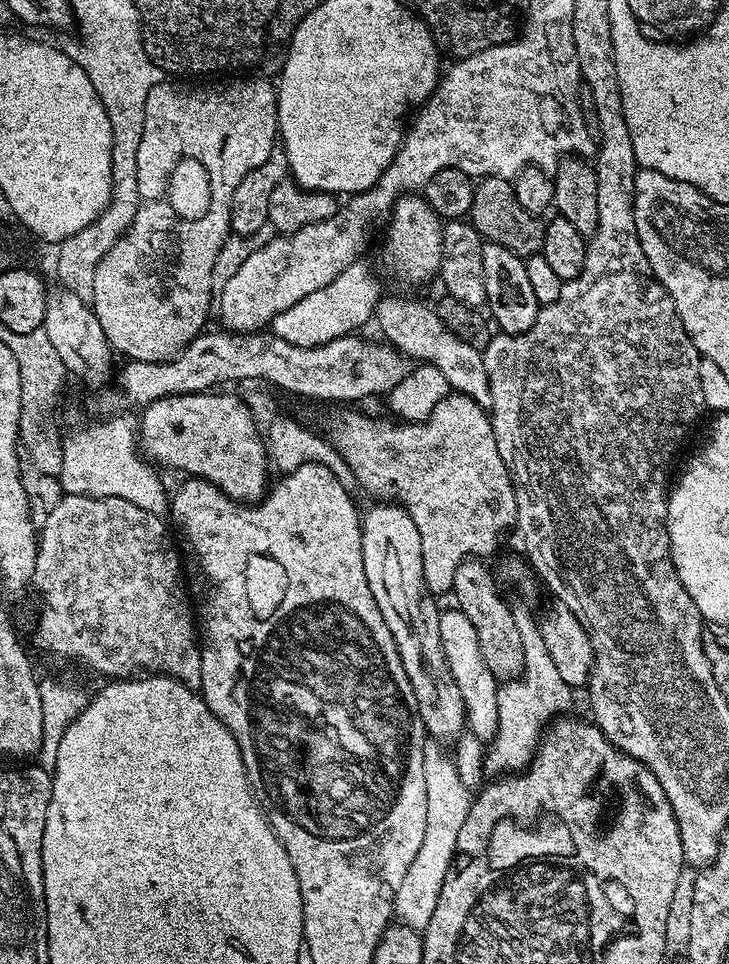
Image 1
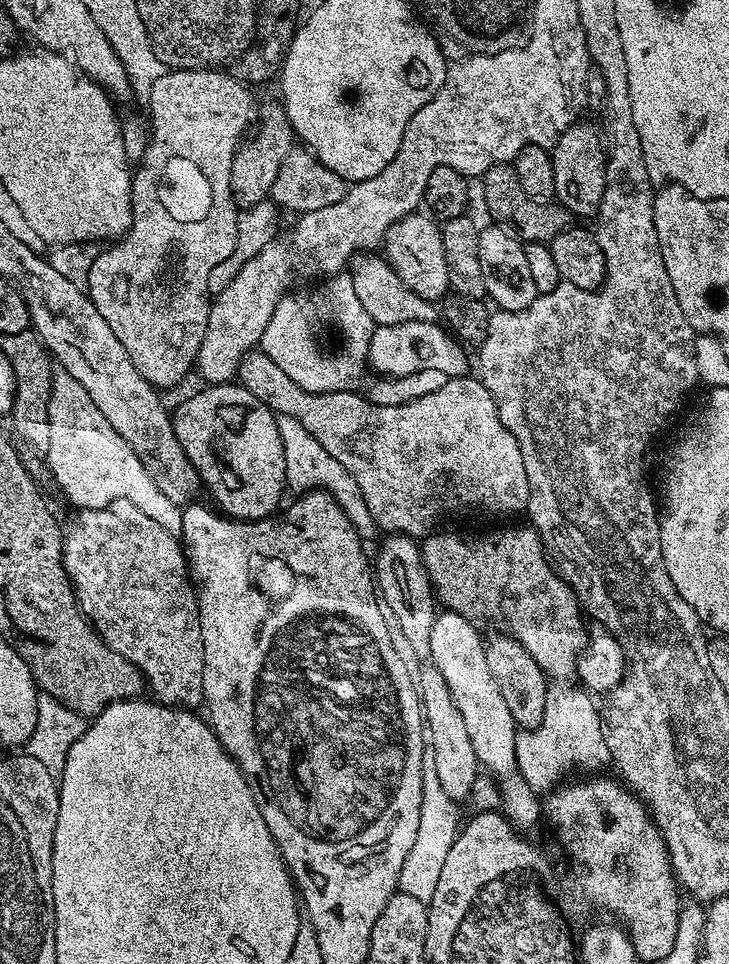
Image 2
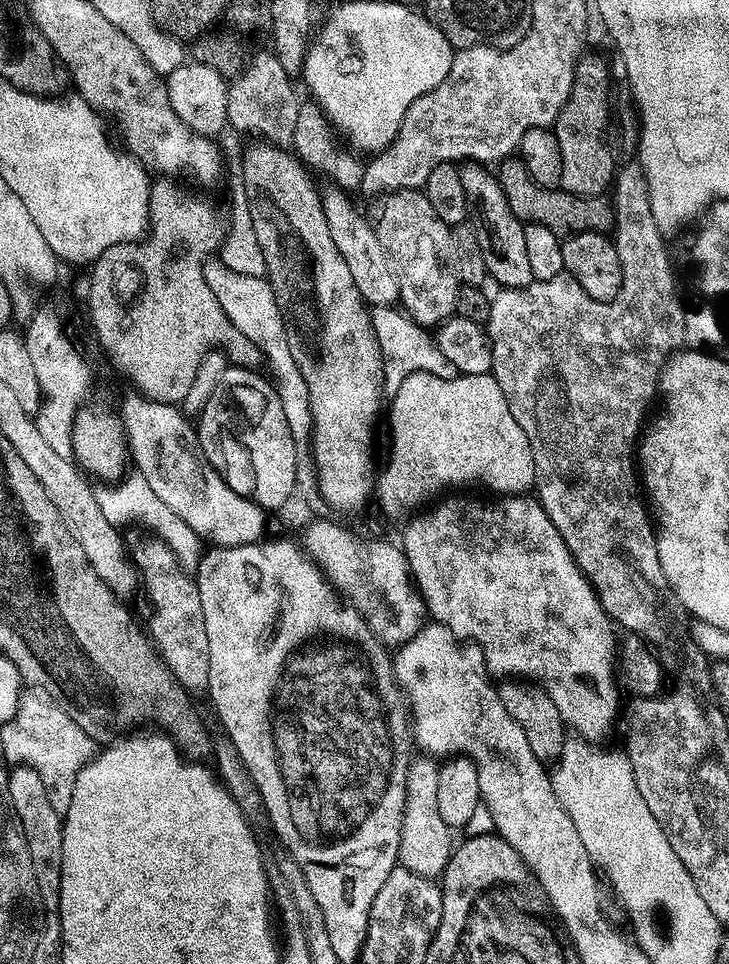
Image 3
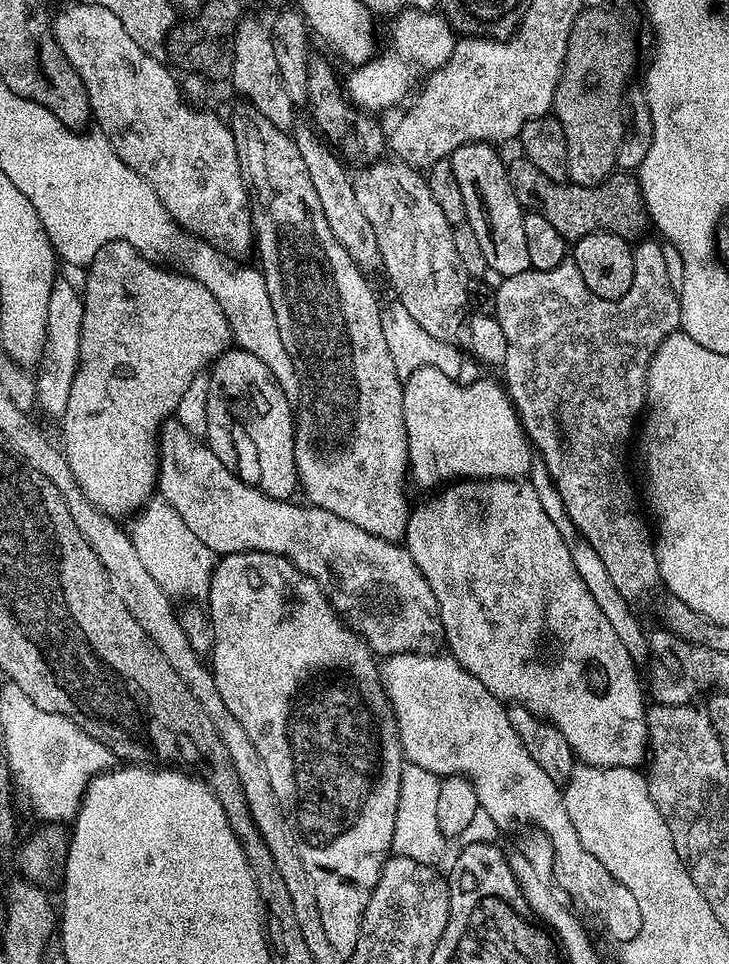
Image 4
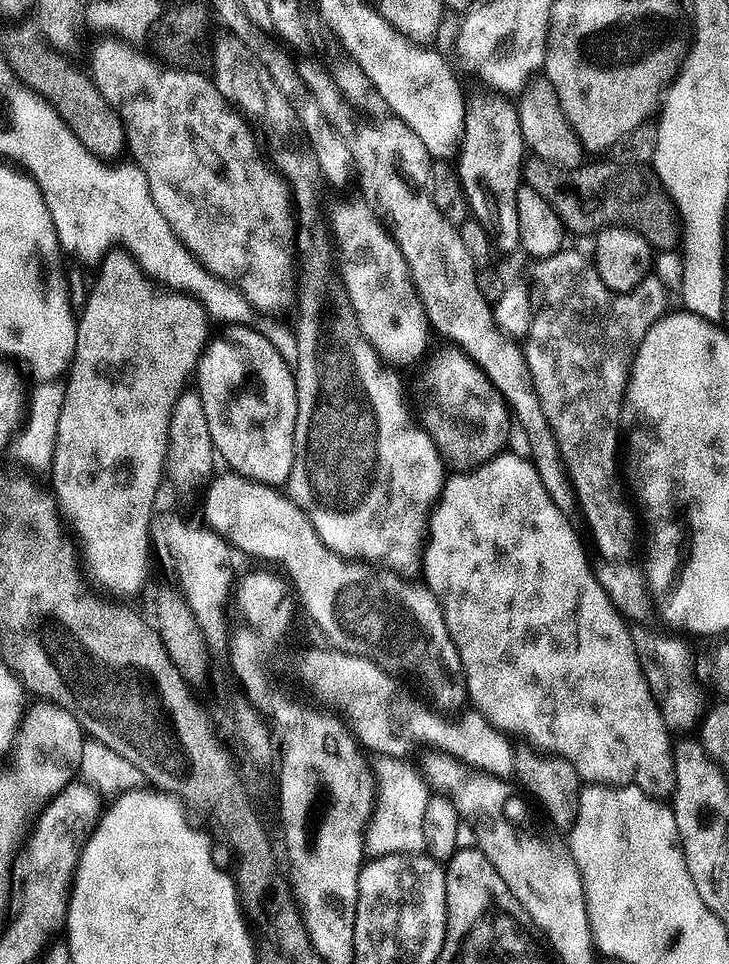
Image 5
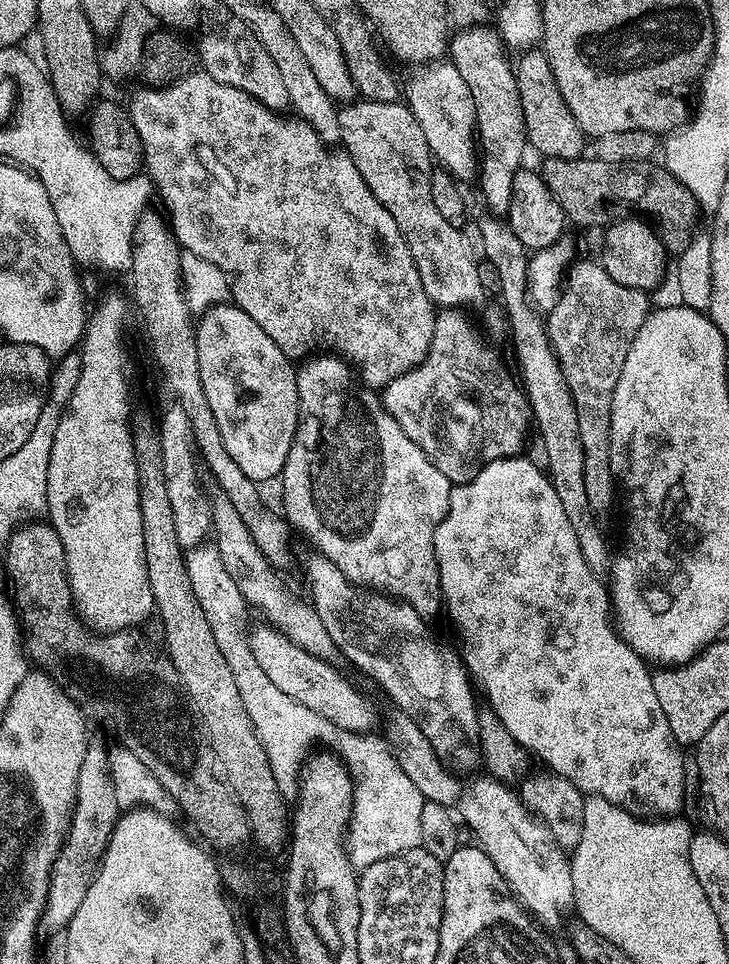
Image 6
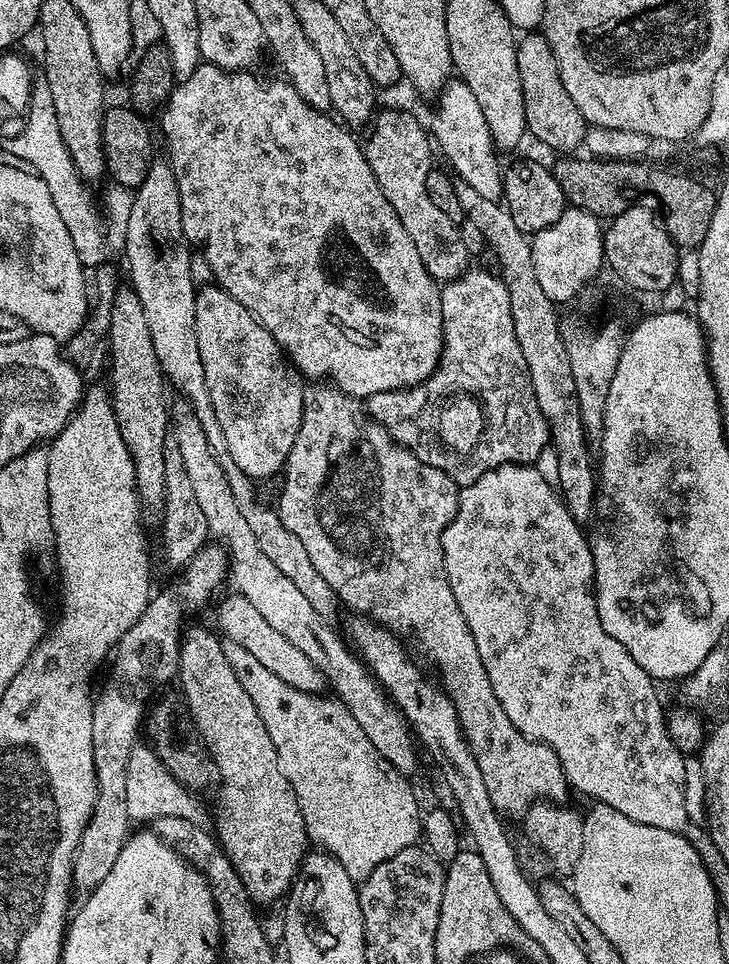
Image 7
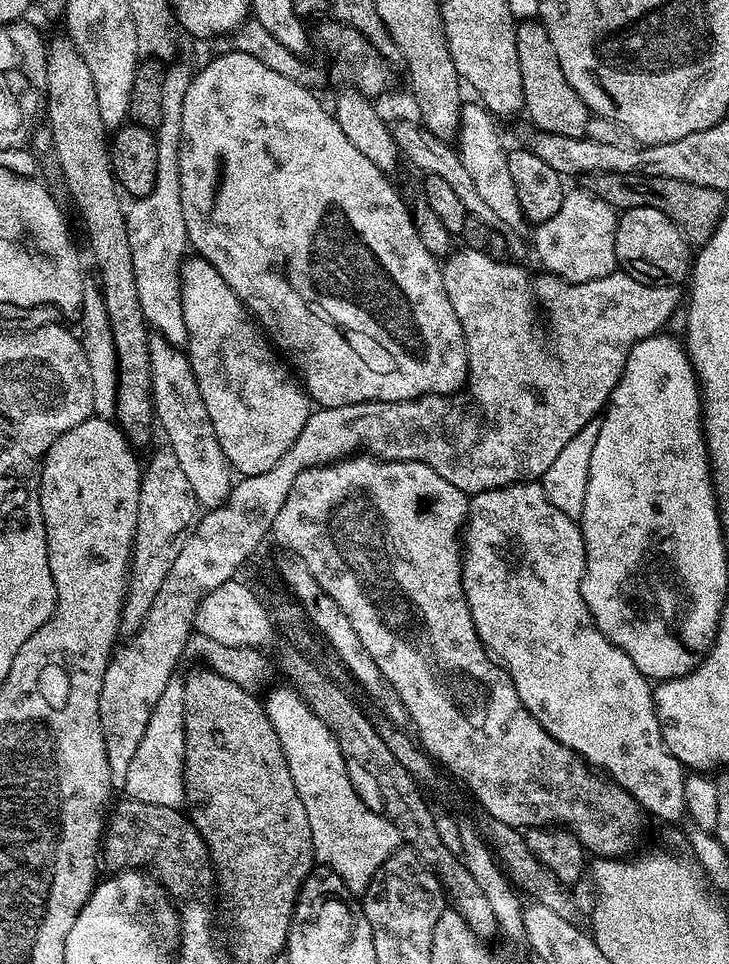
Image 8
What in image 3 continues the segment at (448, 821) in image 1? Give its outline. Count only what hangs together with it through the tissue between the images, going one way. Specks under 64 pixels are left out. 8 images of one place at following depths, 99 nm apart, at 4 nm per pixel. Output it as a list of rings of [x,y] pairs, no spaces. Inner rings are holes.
[[[420,754],[413,759],[406,780],[406,806],[402,838],[400,839],[399,867],[410,870],[419,876],[440,878],[454,851],[453,829],[442,822],[438,810],[438,770],[440,764],[431,755]],[[424,755],[424,756],[420,756]]]

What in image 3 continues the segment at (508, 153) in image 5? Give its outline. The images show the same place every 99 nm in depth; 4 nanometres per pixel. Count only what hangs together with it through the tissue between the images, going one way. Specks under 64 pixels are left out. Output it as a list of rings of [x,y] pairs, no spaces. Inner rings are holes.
[[[480,162],[459,165],[462,187],[474,205],[474,227],[478,234],[478,246],[482,246],[482,262],[486,262],[488,276],[496,279],[500,288],[525,288],[533,281],[526,255],[525,223],[510,210],[499,179],[493,173],[491,176],[484,168],[487,167]]]

